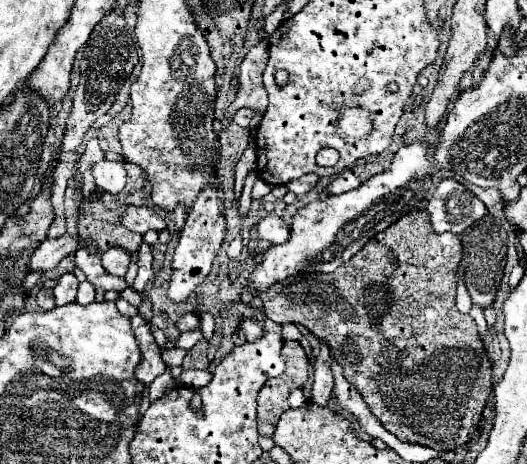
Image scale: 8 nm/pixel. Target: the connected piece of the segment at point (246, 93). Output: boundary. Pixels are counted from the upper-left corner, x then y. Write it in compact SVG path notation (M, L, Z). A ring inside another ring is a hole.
M258 42L248 56L242 60L240 64L239 82L241 89L236 97L236 102L228 106L226 114L222 116L222 120L214 118L214 132L216 136L224 130L224 124L228 124L234 116L236 110L240 108L250 108L256 112L249 126L251 130L256 130L260 125L262 116L268 106L268 95L263 85L263 72L268 62L268 50L266 50L266 42Z

